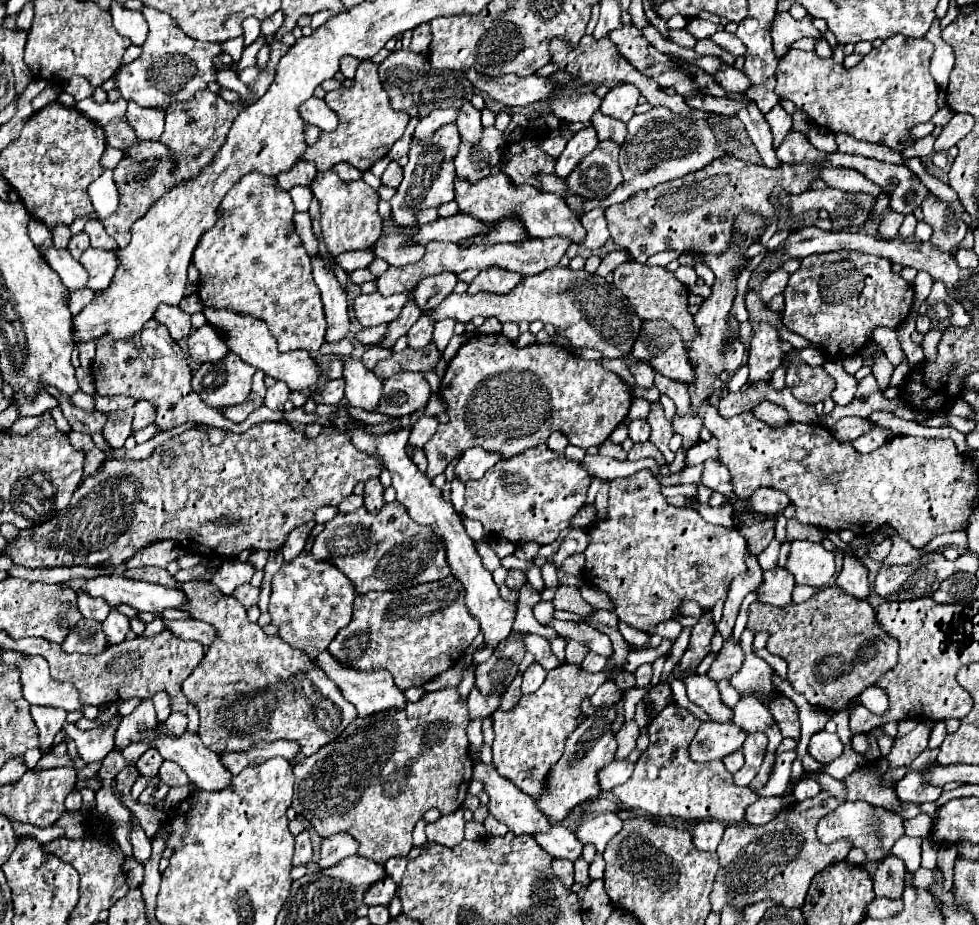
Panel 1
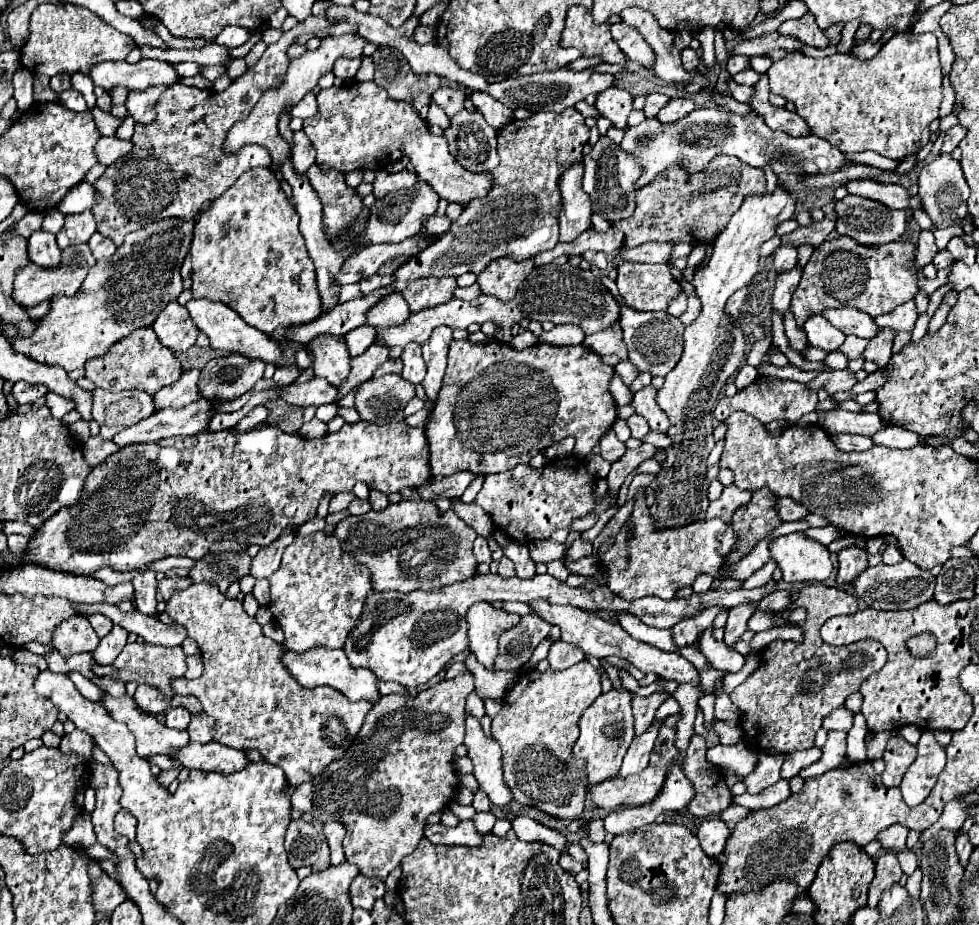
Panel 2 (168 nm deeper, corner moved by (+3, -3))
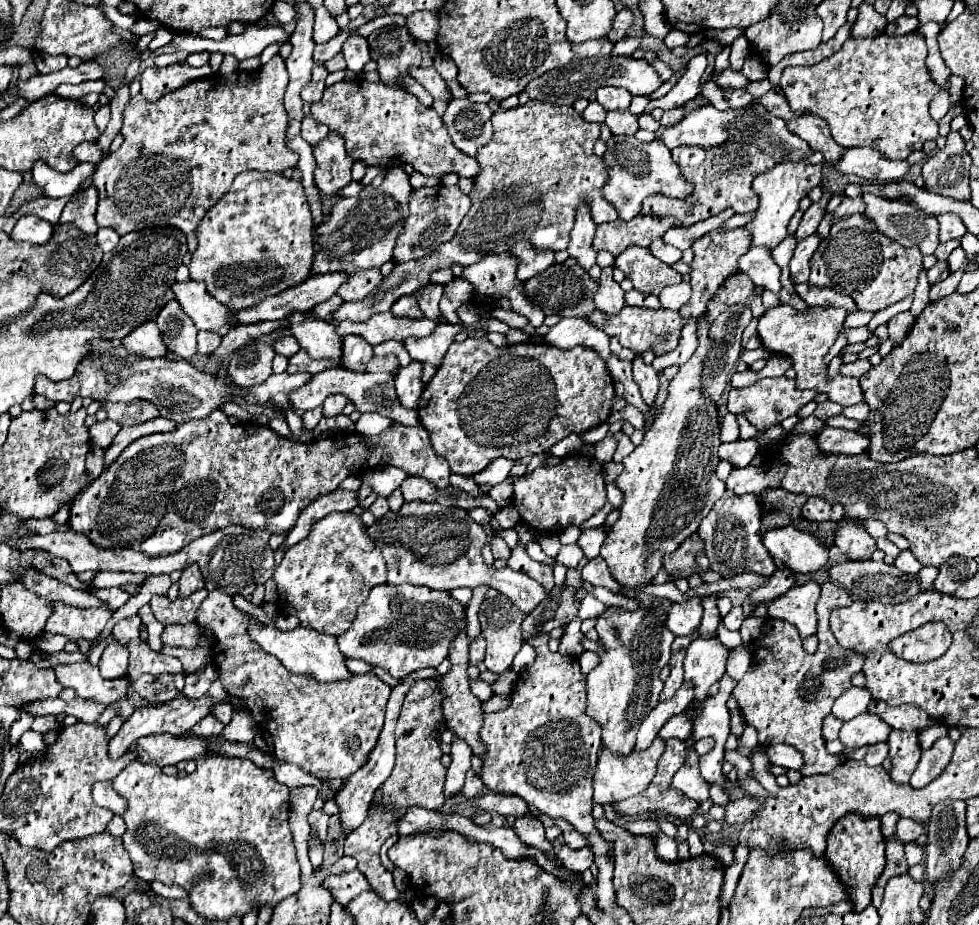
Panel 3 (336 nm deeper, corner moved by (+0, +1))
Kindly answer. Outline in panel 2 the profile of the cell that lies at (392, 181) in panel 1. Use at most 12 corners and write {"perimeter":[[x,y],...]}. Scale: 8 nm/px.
{"perimeter":[[377,171],[373,193],[377,199],[415,185],[409,171]]}

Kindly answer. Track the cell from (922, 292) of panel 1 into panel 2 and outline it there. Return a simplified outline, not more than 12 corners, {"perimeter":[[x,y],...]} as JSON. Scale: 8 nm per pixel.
{"perimeter":[[933,231],[919,233],[916,261],[919,271],[937,253]]}

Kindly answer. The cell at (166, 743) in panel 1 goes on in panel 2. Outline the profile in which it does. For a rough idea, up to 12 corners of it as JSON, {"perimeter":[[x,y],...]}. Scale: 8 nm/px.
{"perimeter":[[125,695],[103,707],[137,739],[139,757],[175,755],[187,731],[169,729]]}

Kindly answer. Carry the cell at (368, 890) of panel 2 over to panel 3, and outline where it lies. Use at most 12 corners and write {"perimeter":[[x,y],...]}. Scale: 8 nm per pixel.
{"perimeter":[[358,869],[326,877],[334,901],[348,905],[370,883]]}

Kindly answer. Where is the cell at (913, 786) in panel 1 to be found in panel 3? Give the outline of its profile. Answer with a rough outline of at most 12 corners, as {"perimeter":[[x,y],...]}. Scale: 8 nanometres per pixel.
{"perimeter":[[938,737],[922,751],[910,785],[922,789],[946,769],[954,741]]}

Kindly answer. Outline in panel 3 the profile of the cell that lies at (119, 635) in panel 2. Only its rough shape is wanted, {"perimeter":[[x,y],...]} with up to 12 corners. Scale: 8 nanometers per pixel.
{"perimeter":[[110,643],[98,663],[102,677],[126,677],[128,649]]}

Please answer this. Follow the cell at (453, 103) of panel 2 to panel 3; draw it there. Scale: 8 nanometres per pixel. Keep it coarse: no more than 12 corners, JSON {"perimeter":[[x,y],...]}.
{"perimeter":[[434,67],[410,71],[434,99],[452,99]]}

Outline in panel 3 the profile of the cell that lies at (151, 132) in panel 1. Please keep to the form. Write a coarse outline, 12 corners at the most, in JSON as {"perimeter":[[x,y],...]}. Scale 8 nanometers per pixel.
{"perimeter":[[210,65],[148,67],[140,93],[158,101],[188,81],[212,75]]}

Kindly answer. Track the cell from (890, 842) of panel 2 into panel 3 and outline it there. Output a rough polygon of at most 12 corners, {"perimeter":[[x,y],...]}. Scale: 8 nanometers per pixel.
{"perimeter":[[900,819],[896,839],[912,843],[924,833],[914,819]]}

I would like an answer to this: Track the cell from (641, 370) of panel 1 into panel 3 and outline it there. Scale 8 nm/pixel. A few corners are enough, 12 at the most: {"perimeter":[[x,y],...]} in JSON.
{"perimeter":[[602,269],[594,305],[604,313],[624,307],[624,291],[612,277]]}

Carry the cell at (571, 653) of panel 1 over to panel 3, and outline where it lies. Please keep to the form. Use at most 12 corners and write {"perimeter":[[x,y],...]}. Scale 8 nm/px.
{"perimeter":[[404,503],[368,527],[388,585],[486,585],[524,613],[538,581],[488,567],[468,511]]}

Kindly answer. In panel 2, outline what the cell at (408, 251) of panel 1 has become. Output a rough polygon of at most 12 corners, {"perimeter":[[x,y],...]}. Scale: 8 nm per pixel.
{"perimeter":[[423,277],[403,289],[413,313],[453,297],[453,277]]}

